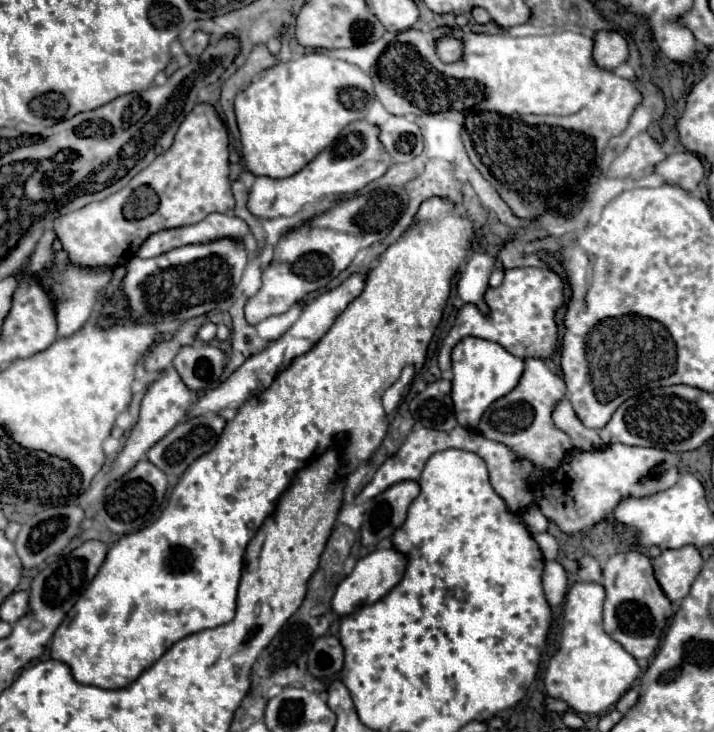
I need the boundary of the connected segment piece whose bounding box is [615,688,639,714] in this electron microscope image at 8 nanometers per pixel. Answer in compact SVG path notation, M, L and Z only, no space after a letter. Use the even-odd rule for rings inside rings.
M631 688L631 690L627 690L627 692L619 698L619 702L615 704L615 708L617 708L619 712L623 712L623 714L625 714L625 712L627 712L635 702L637 702L637 698L639 698L639 696L637 696L637 690L635 690L635 688Z

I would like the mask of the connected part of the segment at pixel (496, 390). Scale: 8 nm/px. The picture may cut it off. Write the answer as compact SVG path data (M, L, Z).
M463 338L453 350L455 376L453 376L453 392L451 392L459 426L475 430L479 418L489 408L489 404L493 404L499 396L505 396L517 386L523 370L525 370L523 358L509 354L499 344L489 340L479 340L479 338Z

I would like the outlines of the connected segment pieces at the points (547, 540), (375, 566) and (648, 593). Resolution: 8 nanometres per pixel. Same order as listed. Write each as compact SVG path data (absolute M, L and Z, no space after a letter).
M539 532L539 534L531 534L531 536L533 536L533 540L539 544L545 560L555 560L555 558L557 558L559 546L557 546L557 540L555 540L549 532Z
M379 548L375 552L369 552L365 558L361 558L355 564L353 572L339 584L331 602L333 610L339 616L347 616L351 612L357 612L365 604L373 604L381 600L403 578L405 568L407 568L407 556L395 548Z
M639 550L611 556L603 566L603 586L607 590L607 598L603 604L605 632L637 660L651 658L659 644L659 636L673 616L673 606L667 596L663 596L663 590L655 580L651 560Z

